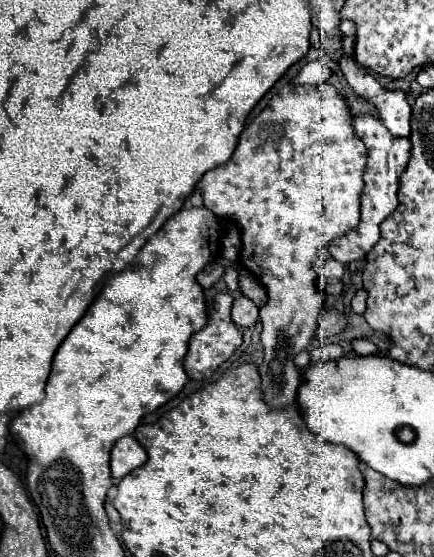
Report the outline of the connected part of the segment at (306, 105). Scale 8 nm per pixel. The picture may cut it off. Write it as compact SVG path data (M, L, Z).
M285 84L271 98L269 106L241 132L231 160L215 170L209 170L197 182L203 206L219 218L233 220L241 228L243 248L239 262L267 288L269 300L259 310L259 320L263 324L261 342L265 350L265 358L259 364L259 376L263 400L273 410L285 410L295 404L301 378L295 370L293 358L309 346L321 314L321 280L313 270L313 262L317 256L327 252L325 246L333 238L357 228L365 162L365 146L353 132L353 114L331 84L295 88Z

